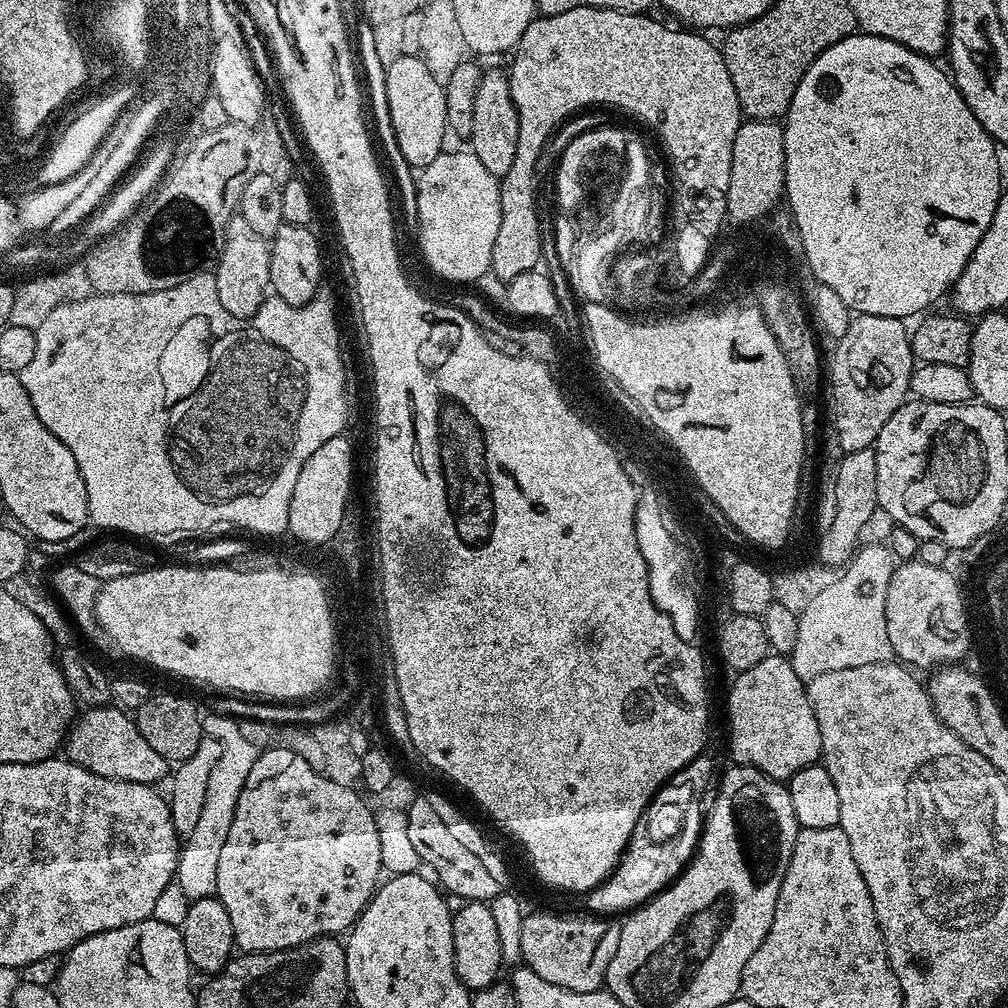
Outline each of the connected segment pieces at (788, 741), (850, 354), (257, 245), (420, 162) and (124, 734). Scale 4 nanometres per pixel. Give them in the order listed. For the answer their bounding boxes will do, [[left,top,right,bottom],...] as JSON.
[[728,654,821,782],[826,314,914,453],[213,214,270,320],[386,54,449,170],[66,708,170,785]]

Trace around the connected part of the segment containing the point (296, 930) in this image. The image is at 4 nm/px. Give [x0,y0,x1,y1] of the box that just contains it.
[216,750,382,952]

